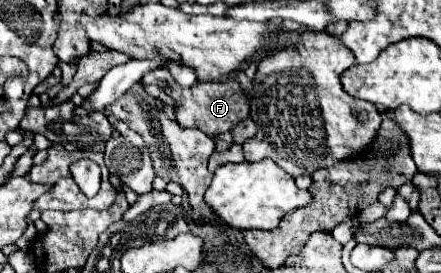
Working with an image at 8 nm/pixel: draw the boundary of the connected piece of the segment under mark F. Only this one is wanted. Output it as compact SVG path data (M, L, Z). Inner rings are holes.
M155 69L153 73L161 87L165 87L165 83L169 83L169 89L165 89L165 91L177 103L177 123L181 127L197 127L215 139L215 135L233 129L239 121L249 117L249 99L243 95L243 91L235 79L223 79L219 83L199 83L193 87L181 87L171 79L169 73L163 73L161 69Z

